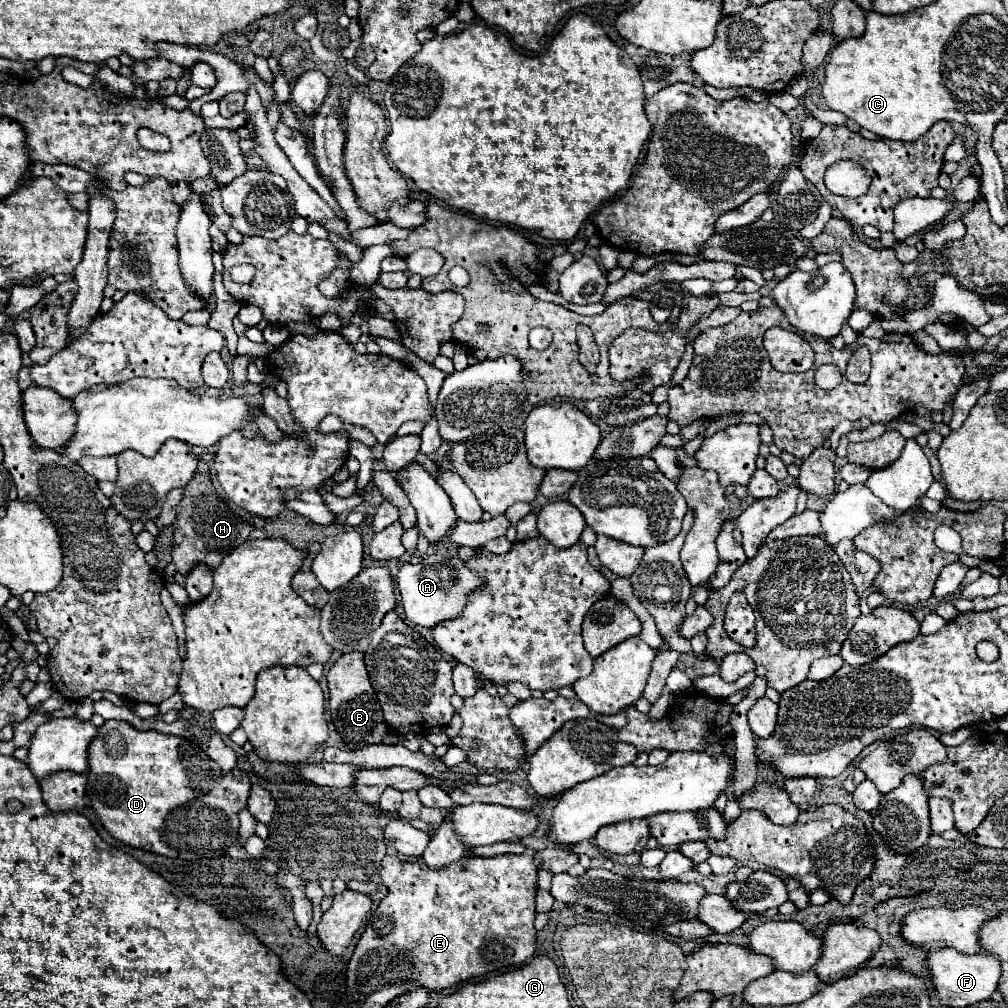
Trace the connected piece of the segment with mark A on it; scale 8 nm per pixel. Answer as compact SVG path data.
M437 552L425 556L423 562L403 564L397 572L395 584L401 592L401 602L405 608L407 622L433 628L437 626L437 622L457 618L457 614L461 614L461 610L465 608L469 594L473 590L481 590L485 586L485 580L473 574L473 570L469 570L463 560L451 556L449 552Z

